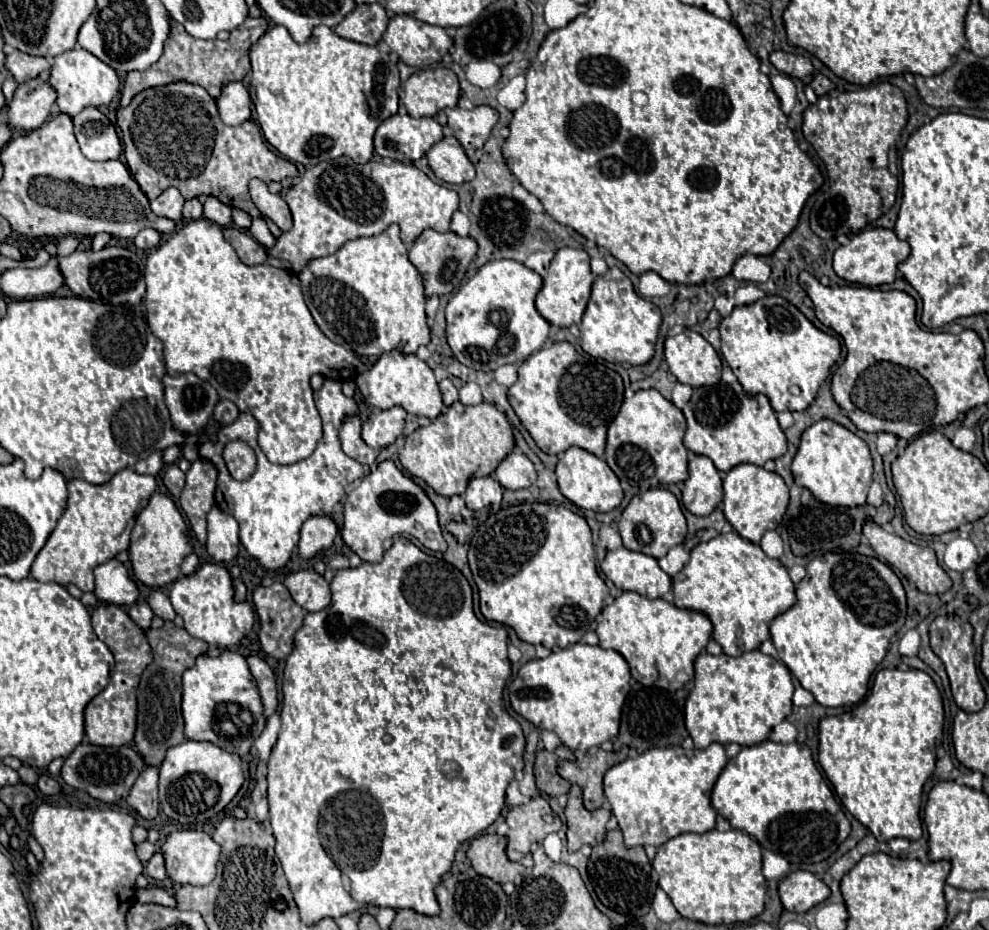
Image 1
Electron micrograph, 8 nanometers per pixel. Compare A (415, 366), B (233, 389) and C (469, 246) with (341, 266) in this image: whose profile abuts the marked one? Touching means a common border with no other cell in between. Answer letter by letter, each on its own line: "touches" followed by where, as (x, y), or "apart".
A: touches (392, 350)
B: touches (318, 325)
C: touches (418, 270)

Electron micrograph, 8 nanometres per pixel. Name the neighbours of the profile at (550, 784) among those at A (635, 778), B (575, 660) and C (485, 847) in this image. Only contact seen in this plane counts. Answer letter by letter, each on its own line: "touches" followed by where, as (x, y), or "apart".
A: apart
B: touches (567, 748)
C: apart

